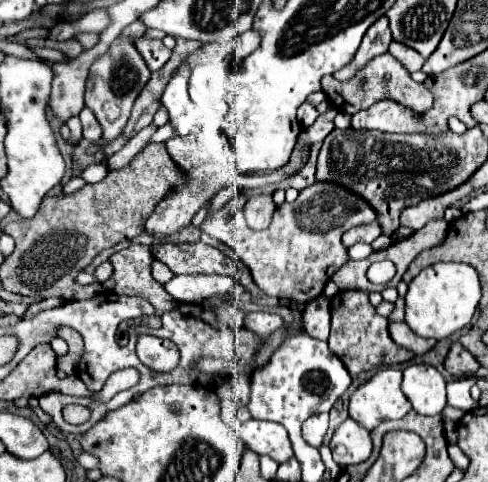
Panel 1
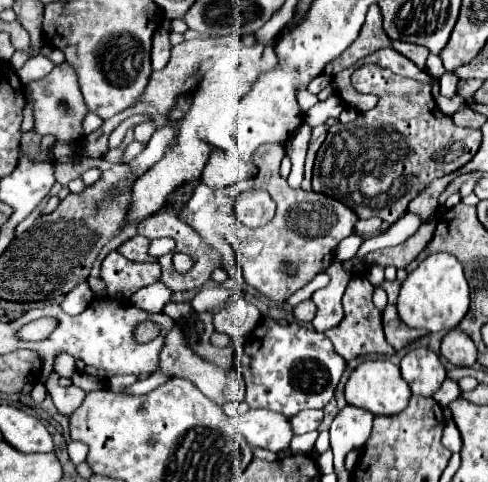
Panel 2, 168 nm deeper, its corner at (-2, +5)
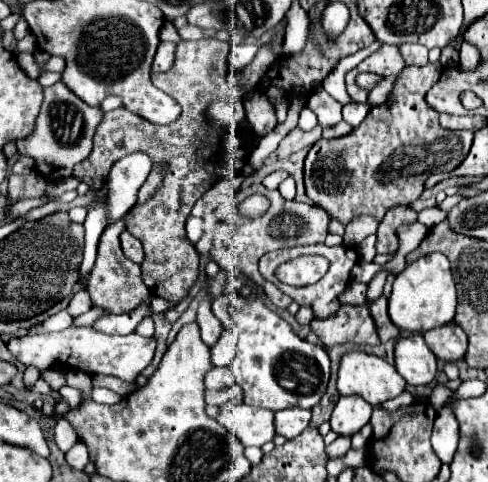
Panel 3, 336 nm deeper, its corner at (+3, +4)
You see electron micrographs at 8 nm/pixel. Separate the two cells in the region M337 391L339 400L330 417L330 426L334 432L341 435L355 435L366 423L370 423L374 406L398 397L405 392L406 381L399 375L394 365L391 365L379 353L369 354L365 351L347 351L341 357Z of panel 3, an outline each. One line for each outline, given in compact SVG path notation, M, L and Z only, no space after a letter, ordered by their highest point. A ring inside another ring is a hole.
M347 351L341 357L339 363L339 375L337 378L337 391L340 395L359 395L372 406L379 406L381 403L398 397L405 392L406 381L399 375L394 365L391 365L379 353L369 354L365 351Z
M340 395L330 417L330 426L341 435L355 435L366 423L370 423L374 406L359 395Z

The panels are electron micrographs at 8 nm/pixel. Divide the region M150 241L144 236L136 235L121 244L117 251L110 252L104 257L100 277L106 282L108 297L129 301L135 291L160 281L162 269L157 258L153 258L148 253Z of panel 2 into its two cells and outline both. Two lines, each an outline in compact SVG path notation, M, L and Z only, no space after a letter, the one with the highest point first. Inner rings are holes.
M136 235L134 238L130 238L118 247L119 254L122 254L124 258L128 258L132 262L146 263L150 261L157 261L157 258L153 258L148 253L150 248L150 239Z
M118 251L104 257L100 277L106 282L107 296L129 301L135 291L160 281L162 269L159 262L132 262Z

